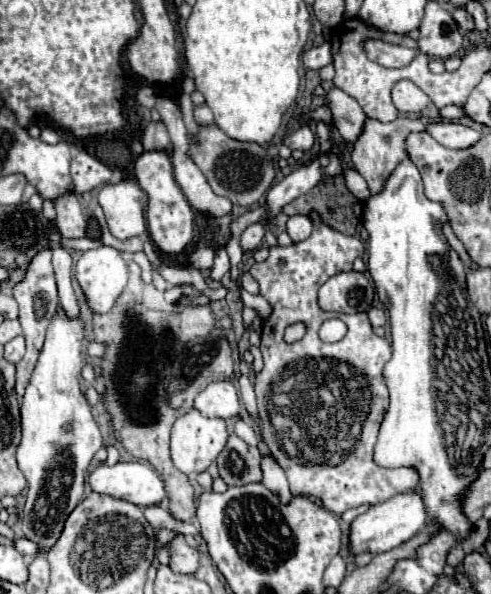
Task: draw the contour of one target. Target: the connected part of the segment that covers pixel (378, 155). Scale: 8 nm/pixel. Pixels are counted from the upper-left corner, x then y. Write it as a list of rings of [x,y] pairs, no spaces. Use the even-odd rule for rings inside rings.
[[[401,116],[401,118],[397,118],[389,124],[383,124],[383,122],[371,120],[371,118],[367,120],[367,124],[363,128],[363,134],[359,136],[359,140],[355,142],[355,148],[351,152],[351,160],[353,160],[355,170],[365,178],[371,194],[379,194],[385,188],[385,182],[387,182],[389,174],[393,174],[397,164],[407,158],[407,152],[405,152],[407,134],[409,132],[421,132],[421,130],[425,130],[425,124],[419,118]]]

